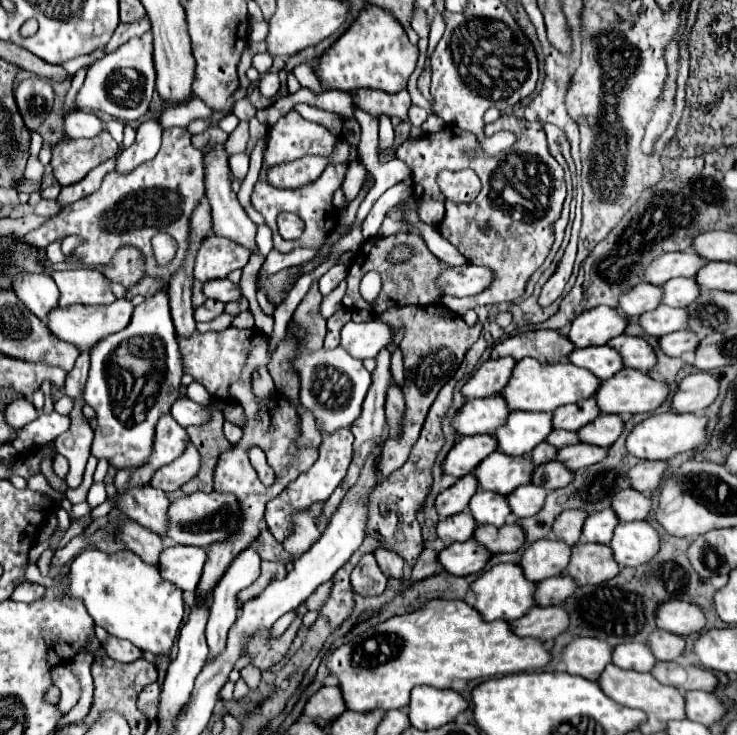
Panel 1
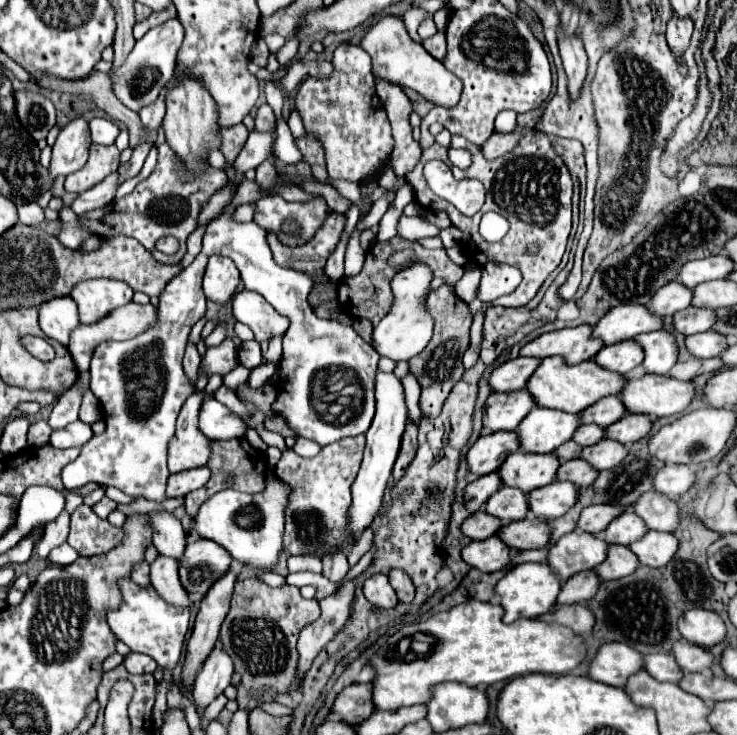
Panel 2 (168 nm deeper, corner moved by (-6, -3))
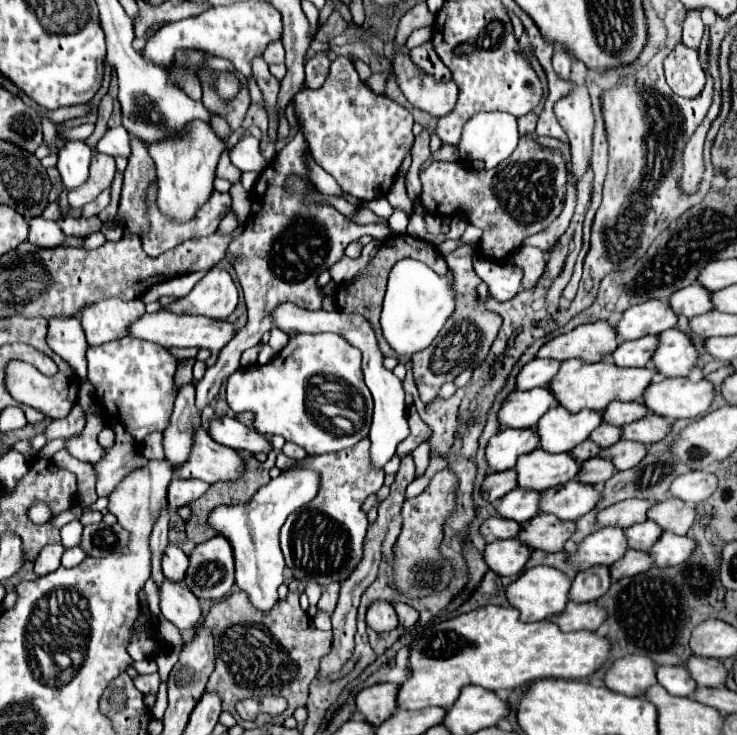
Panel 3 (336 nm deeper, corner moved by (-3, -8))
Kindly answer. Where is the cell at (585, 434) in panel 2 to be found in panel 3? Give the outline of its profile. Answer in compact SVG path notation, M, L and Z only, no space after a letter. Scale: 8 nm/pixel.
M601 423L601 425L591 433L591 441L595 441L601 449L607 449L607 447L615 445L617 441L621 441L621 427Z

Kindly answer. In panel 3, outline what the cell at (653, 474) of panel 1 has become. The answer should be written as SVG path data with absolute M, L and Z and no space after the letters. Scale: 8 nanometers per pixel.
M689 471L679 475L671 485L671 495L687 501L687 503L701 503L709 499L717 489L717 477L703 473L703 471Z

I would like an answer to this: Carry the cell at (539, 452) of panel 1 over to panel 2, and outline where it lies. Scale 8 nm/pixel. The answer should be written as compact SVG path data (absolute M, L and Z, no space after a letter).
M566 442L566 444L562 444L562 446L558 446L556 450L554 450L554 454L556 454L556 458L562 462L562 460L574 460L574 458L580 458L580 446L576 444L576 442Z

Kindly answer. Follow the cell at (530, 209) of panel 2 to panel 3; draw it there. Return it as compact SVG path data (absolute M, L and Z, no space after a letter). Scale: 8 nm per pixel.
M521 137L521 145L513 155L489 171L467 169L461 163L433 161L421 171L421 205L427 213L439 217L453 217L465 205L469 209L467 221L483 229L479 249L485 257L503 261L513 255L521 241L547 229L561 213L567 193L567 167L559 149L541 147L529 137Z

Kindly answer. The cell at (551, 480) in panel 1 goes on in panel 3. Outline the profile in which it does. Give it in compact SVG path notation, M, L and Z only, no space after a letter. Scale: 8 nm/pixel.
M593 457L593 459L589 459L581 465L581 471L579 471L577 479L583 481L583 483L601 487L609 477L613 477L615 471L617 469L615 469L615 465L611 465L611 461L603 459L603 457Z

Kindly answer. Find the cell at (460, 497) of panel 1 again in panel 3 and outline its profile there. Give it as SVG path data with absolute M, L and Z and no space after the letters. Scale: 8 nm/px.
M509 469L509 471L499 471L499 473L491 473L485 477L483 481L483 495L487 501L495 501L495 499L501 499L503 495L507 495L509 491L513 491L517 487L517 481L515 481L515 471Z

